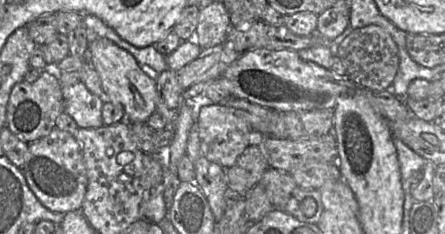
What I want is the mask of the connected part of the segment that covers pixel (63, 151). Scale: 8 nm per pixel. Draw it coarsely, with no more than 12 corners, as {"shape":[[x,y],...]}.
{"shape":[[54,127],[21,170],[50,211],[81,209],[80,143]]}

